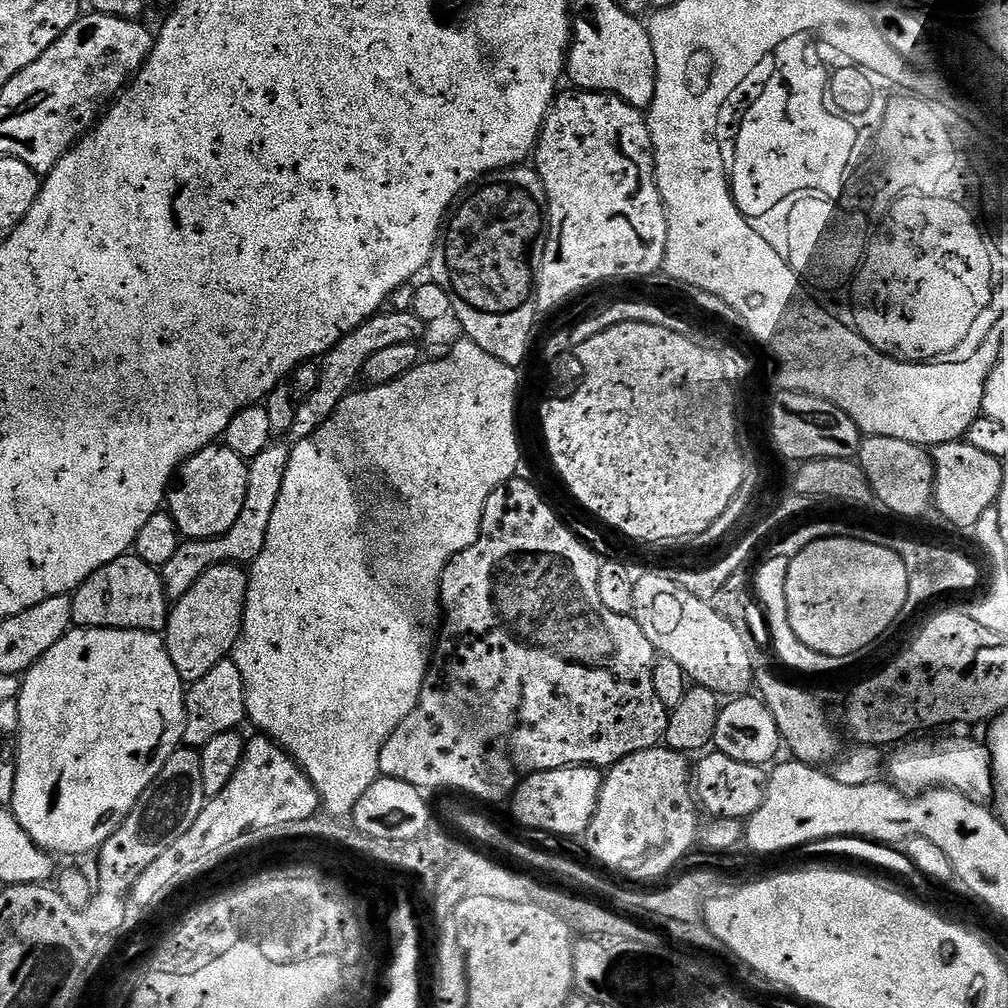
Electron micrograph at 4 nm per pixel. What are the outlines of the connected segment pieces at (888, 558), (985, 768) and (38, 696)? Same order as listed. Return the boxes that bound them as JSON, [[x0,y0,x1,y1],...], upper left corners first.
[[786,534,909,658],[886,736,994,802],[10,627,186,856]]

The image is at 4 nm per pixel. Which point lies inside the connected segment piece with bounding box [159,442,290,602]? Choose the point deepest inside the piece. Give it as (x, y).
(241, 545)

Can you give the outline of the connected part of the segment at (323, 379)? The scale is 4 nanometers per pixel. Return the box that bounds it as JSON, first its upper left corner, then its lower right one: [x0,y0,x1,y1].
[290,310,426,441]

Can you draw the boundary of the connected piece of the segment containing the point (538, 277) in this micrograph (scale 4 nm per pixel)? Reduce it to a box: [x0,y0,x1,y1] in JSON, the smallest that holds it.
[534,91,666,313]

